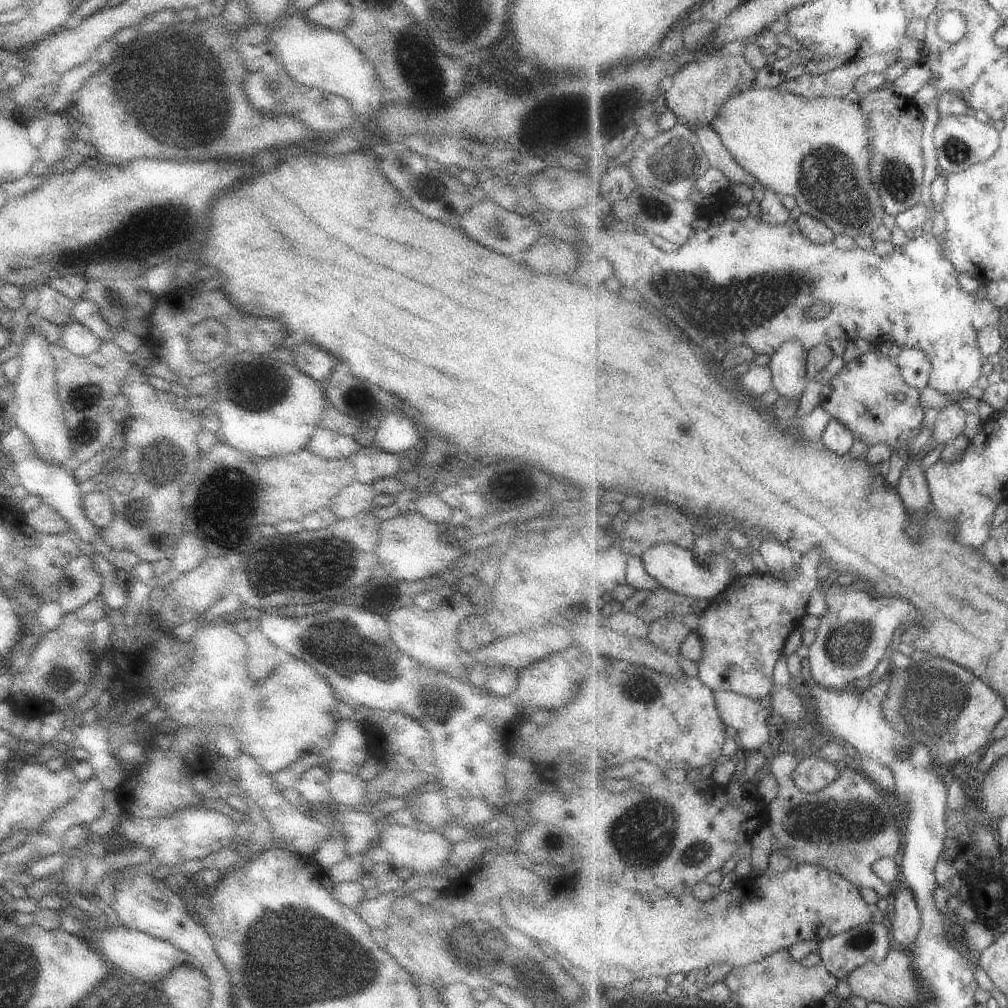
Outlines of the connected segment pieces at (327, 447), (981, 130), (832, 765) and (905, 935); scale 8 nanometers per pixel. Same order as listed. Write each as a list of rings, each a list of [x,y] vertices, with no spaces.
[[[319,427],[305,450],[324,458],[351,458],[362,445],[353,437]]]
[[[970,113],[939,118],[935,130],[935,144],[938,150],[940,173],[962,173],[972,166],[991,160],[1001,148],[1001,131],[988,124],[986,117]]]
[[[814,754],[794,764],[792,778],[801,790],[816,793],[836,783],[836,780],[842,777],[844,767],[842,764],[822,759]]]
[[[900,877],[896,884],[896,918],[890,923],[891,930],[894,940],[904,951],[912,953],[923,928],[923,915],[913,891],[904,882],[903,877]]]

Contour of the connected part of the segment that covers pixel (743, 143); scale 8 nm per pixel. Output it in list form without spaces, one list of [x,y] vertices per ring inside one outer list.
[[[755,83],[729,97],[712,126],[746,173],[767,189],[775,189],[785,196],[793,195],[803,213],[826,222],[836,235],[872,236],[883,224],[887,211],[871,176],[870,122],[859,102],[846,98],[810,99]]]

